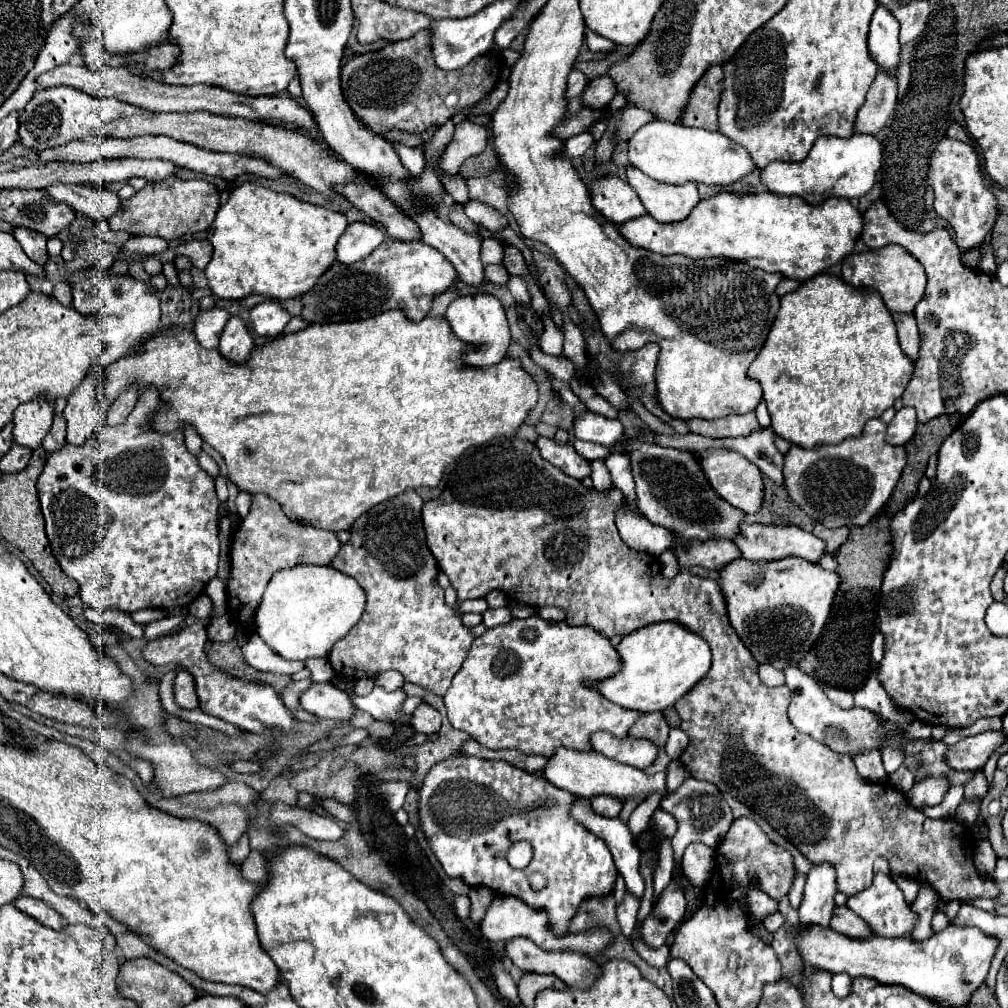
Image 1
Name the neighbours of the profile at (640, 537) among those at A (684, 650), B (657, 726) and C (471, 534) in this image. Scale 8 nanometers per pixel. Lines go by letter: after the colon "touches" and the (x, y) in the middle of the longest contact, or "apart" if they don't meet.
A: apart
B: apart
C: touches (624, 541)

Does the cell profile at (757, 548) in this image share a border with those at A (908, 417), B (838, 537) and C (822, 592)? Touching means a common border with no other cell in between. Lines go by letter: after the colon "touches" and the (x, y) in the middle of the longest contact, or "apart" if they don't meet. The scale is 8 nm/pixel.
A: apart
B: touches (821, 539)
C: touches (779, 559)

